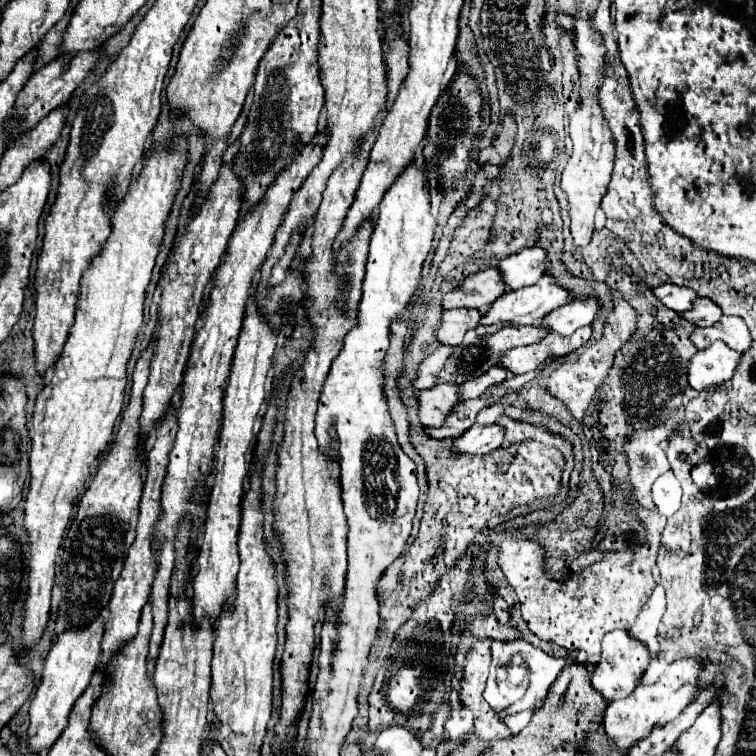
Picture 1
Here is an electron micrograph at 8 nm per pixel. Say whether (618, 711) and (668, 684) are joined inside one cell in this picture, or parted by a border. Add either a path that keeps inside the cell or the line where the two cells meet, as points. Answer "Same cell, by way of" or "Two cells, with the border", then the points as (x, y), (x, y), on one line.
Same cell, by way of (655, 706)

